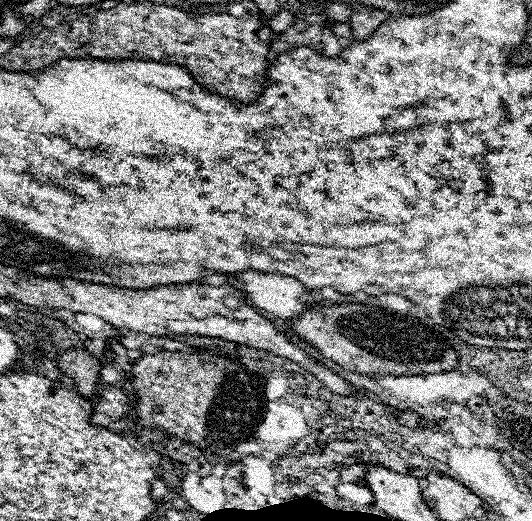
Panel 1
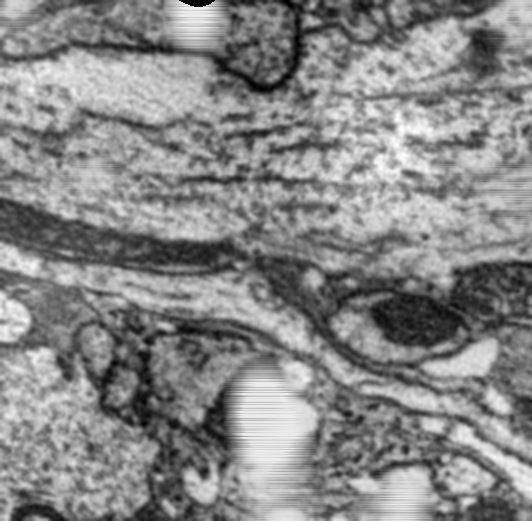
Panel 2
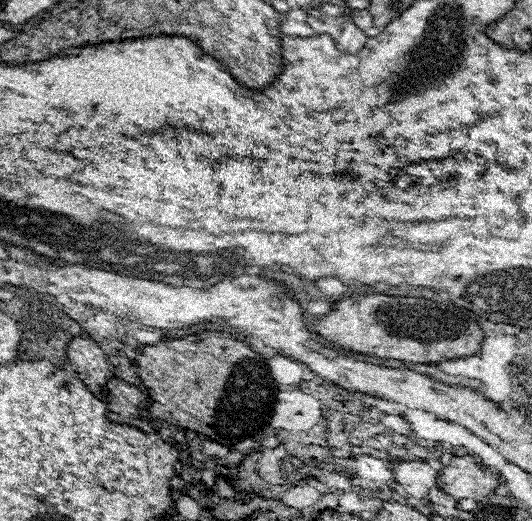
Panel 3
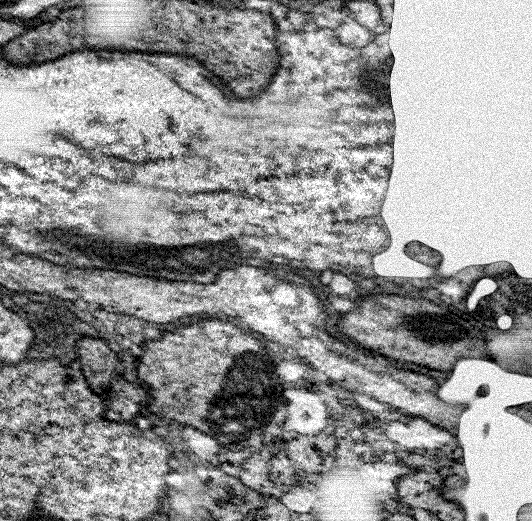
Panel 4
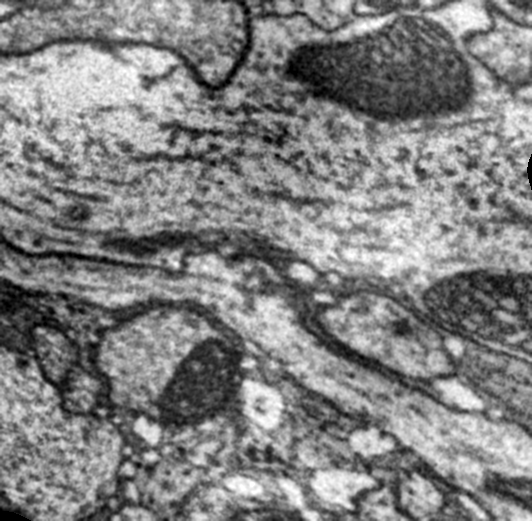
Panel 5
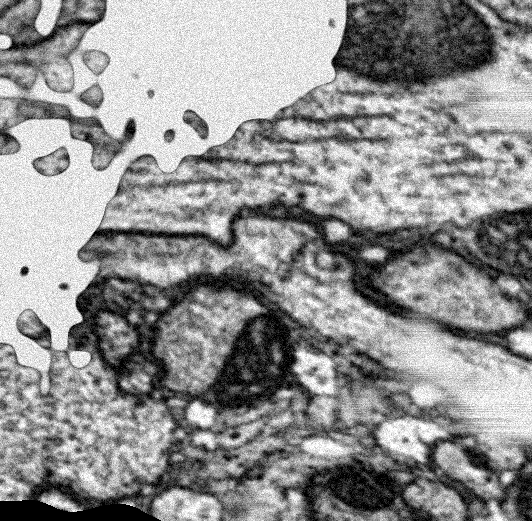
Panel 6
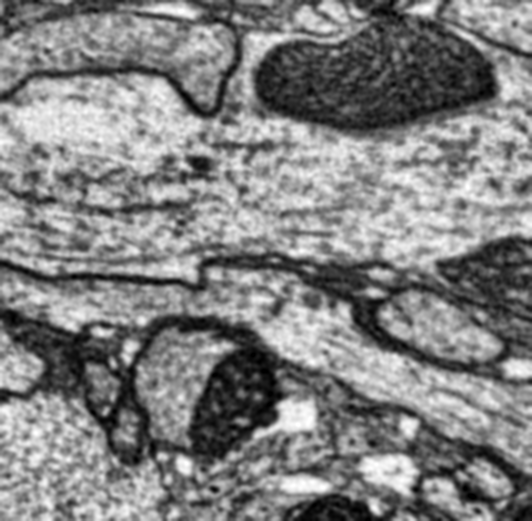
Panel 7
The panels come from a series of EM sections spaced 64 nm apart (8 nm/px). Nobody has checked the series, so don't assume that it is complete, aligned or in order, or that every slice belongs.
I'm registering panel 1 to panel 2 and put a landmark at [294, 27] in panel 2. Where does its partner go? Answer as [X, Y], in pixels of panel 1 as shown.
[263, 46]

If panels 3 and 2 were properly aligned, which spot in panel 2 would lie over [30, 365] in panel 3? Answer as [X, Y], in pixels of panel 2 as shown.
[38, 350]

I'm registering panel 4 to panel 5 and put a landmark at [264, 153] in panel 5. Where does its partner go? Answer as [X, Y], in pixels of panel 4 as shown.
[297, 168]

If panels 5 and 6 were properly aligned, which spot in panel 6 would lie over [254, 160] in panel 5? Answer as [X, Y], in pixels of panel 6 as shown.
[291, 126]

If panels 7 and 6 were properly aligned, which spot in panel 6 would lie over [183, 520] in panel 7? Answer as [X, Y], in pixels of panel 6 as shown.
[190, 466]

